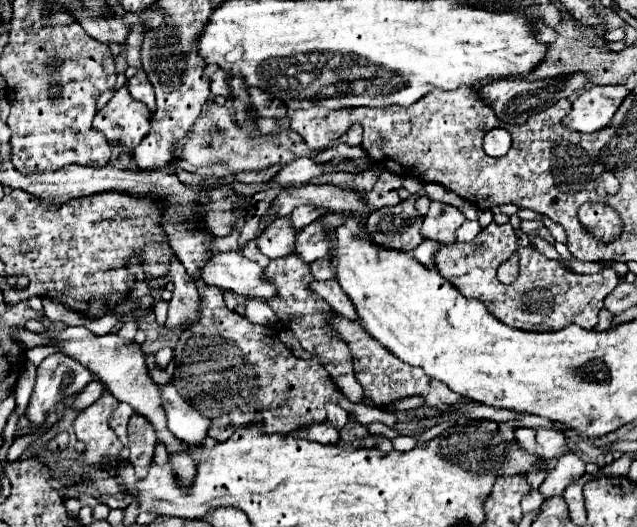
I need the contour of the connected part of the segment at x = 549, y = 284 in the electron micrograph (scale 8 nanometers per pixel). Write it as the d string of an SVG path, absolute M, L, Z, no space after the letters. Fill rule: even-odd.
M490 223L476 235L472 243L442 245L436 253L436 269L464 297L486 303L488 311L494 317L522 331L560 331L572 323L594 329L604 297L620 283L618 273L610 267L604 267L600 273L594 275L578 275L558 261L544 257L532 245L520 247L510 223ZM512 253L518 253L520 257L520 273L514 283L502 285L496 279L496 269L504 261L508 261Z

